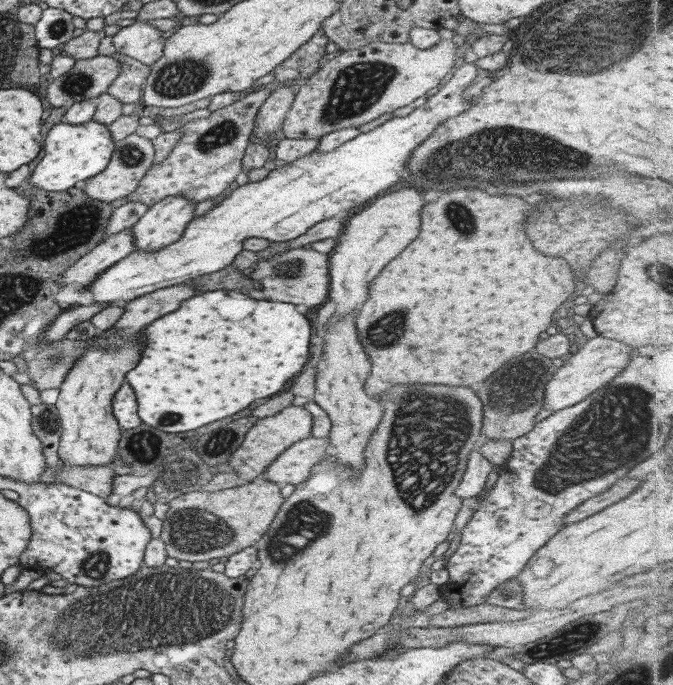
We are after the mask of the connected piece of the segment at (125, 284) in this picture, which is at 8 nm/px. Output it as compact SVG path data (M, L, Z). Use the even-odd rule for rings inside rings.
M465 62L457 66L441 85L430 93L424 104L405 116L391 117L372 130L359 133L347 142L341 142L331 152L311 150L309 154L297 160L291 160L281 167L275 166L275 169L269 171L267 176L260 181L249 181L238 186L220 203L209 208L204 216L193 218L183 229L179 240L173 244L167 244L161 250L153 250L153 252L133 250L119 262L111 264L101 274L97 274L95 280L85 288L92 292L92 302L111 301L115 304L125 304L151 291L189 282L195 277L214 273L231 265L235 255L242 250L243 239L253 237L269 242L287 242L301 236L311 225L333 218L341 210L366 205L375 194L406 178L405 164L411 151L427 139L439 123L449 117L457 116L461 110L469 106L469 102L473 102L473 97L465 99L463 90L475 81L475 68L473 63Z

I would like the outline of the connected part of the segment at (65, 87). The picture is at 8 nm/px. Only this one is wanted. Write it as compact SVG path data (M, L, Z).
M97 55L75 60L73 67L64 75L55 78L45 88L47 102L52 108L69 108L82 100L94 100L106 92L107 87L118 76L119 62L111 56Z

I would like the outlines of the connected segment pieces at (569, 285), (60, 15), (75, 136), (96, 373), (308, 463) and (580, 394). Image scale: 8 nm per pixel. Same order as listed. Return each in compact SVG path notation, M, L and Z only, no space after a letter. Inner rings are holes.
M453 190L443 192L435 202L425 204L421 210L421 226L417 238L399 254L395 260L387 262L387 266L379 272L379 276L369 286L369 298L361 306L361 310L354 316L355 330L363 352L369 356L371 362L371 376L365 378L364 390L368 397L383 398L385 390L395 384L443 384L443 386L471 386L475 382L483 382L485 376L499 370L511 358L531 350L539 334L551 324L553 312L565 303L568 303L570 294L575 290L576 281L573 270L567 268L567 262L561 258L543 258L539 252L531 252L531 244L525 238L523 220L531 212L527 204L513 196L489 196L481 190Z
M43 7L41 17L33 24L37 46L55 50L55 46L73 38L72 15L59 8Z
M58 122L51 126L43 140L43 156L29 175L28 186L45 190L45 192L61 192L73 188L75 182L86 181L99 174L109 162L114 142L111 140L108 126L101 122L85 122L85 124L67 124Z
M99 335L89 339L81 356L67 370L53 405L60 424L56 452L58 460L65 467L109 466L112 459L115 459L120 440L121 428L111 412L111 400L119 384L123 384L125 372L131 370L131 366L135 366L139 360L139 354L133 338L125 340L125 346L121 348L99 350L101 346L96 346L97 337Z
M309 436L295 442L279 454L262 473L262 478L277 486L299 485L311 470L327 456L328 438L315 439Z
M599 335L581 345L577 352L563 361L563 364L556 368L555 374L545 382L542 408L558 411L577 404L595 390L599 390L629 364L629 352L633 349L627 343Z

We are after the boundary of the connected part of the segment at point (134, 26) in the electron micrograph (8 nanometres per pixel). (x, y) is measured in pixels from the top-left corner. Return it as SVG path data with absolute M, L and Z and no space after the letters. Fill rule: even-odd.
M135 21L111 36L111 44L120 53L149 66L161 57L165 39L157 27L145 21Z

